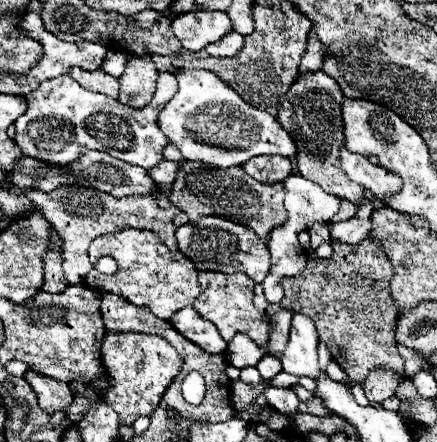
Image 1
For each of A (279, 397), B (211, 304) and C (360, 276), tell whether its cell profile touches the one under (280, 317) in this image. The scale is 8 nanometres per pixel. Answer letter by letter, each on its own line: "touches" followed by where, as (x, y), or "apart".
A: apart
B: touches (269, 330)
C: touches (286, 307)

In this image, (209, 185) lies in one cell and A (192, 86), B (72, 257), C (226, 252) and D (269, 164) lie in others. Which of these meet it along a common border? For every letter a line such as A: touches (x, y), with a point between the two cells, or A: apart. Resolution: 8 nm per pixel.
A: touches (212, 166)
B: touches (177, 207)
C: touches (234, 222)
D: touches (257, 179)

